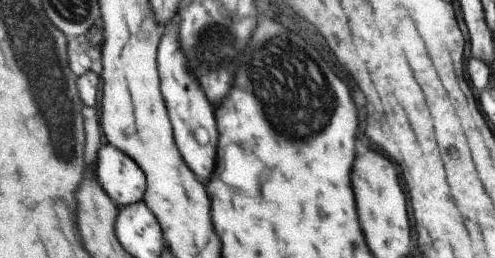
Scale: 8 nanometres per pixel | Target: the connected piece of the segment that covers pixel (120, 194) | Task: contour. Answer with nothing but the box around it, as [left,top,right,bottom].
[97,143,149,207]

